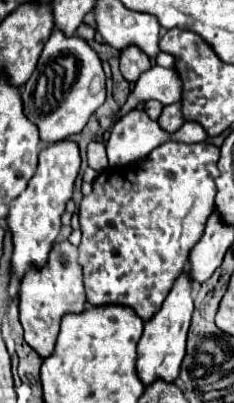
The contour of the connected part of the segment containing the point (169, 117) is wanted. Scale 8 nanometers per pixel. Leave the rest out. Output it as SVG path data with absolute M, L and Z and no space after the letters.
M171 103L171 105L163 107L163 113L161 113L161 117L157 119L157 123L159 123L159 127L165 129L167 133L177 131L177 129L185 123L183 113L181 113L181 103Z

